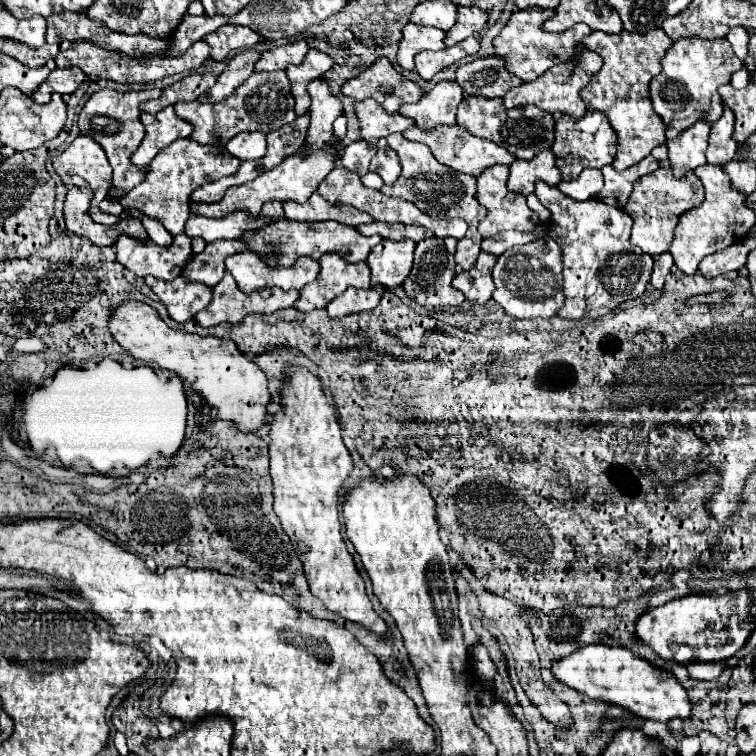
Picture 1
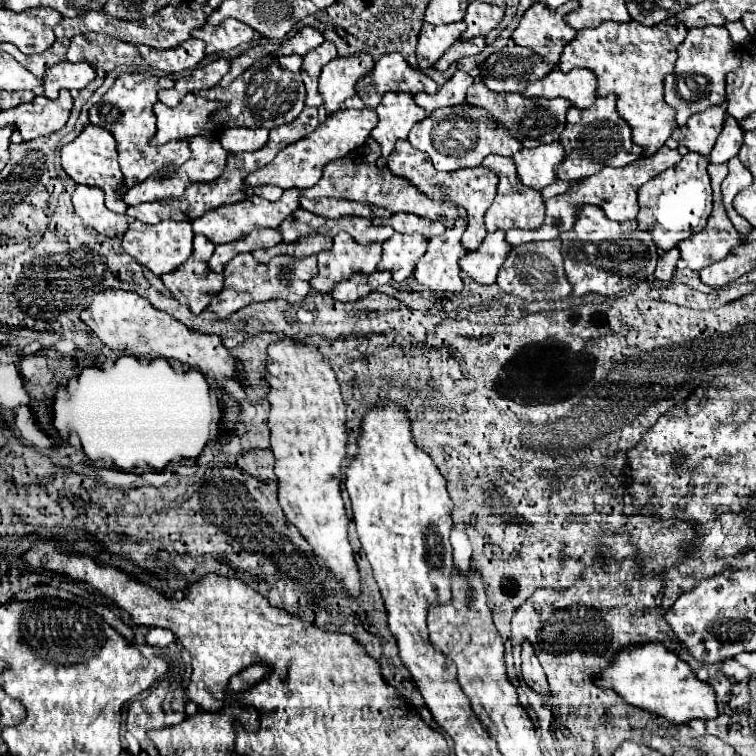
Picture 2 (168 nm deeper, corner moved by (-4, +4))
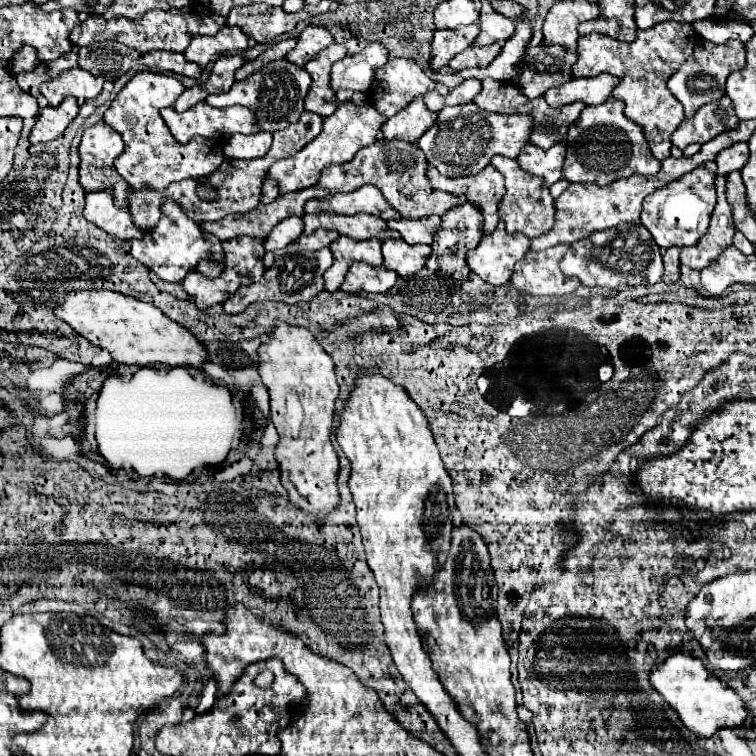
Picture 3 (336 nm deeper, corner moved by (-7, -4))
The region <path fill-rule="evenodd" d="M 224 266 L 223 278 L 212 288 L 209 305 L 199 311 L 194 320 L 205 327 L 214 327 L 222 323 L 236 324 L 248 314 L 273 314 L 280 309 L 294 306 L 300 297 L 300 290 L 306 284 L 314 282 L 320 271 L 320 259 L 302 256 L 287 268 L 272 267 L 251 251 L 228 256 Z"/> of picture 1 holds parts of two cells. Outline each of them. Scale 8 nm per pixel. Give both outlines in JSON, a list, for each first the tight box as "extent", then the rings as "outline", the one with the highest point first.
[{"extent":[224,251,320,293],"outline":[[[245,251],[238,254],[233,254],[228,256],[225,260],[224,266],[226,271],[229,271],[237,287],[245,293],[250,293],[259,288],[265,287],[278,287],[282,290],[298,290],[300,291],[305,287],[306,284],[314,282],[320,271],[320,259],[310,258],[309,256],[302,256],[295,260],[295,263],[287,268],[282,267],[272,267],[268,265],[266,261],[262,260],[251,251]]]},{"extent":[194,271,300,328],"outline":[[[225,271],[222,280],[212,288],[211,302],[196,314],[194,320],[205,328],[214,327],[222,323],[236,324],[243,320],[243,317],[248,316],[248,314],[273,314],[273,312],[280,309],[294,306],[299,297],[300,291],[298,290],[285,291],[278,287],[259,288],[253,292],[245,293],[237,287],[233,275],[229,271]]]}]

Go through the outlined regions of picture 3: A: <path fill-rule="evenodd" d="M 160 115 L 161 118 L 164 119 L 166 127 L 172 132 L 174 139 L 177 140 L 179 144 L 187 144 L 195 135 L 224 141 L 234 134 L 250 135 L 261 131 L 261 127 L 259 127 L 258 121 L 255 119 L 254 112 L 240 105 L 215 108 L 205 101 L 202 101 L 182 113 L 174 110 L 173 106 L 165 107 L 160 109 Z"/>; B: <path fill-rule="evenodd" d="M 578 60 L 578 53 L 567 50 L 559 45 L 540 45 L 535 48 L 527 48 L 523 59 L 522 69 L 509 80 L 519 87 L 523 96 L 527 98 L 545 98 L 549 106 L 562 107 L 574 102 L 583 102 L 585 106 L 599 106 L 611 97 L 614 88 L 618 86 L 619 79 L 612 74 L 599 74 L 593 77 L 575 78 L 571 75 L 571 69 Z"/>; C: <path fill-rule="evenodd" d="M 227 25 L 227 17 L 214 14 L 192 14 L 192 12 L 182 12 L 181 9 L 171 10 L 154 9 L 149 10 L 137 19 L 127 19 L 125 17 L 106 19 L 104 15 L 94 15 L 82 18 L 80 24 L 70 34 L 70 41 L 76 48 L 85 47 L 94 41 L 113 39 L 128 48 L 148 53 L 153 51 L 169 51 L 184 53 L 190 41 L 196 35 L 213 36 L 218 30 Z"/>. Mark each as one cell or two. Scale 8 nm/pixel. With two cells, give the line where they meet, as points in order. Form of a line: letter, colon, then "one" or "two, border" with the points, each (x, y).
A: one
B: two, border (573, 77), (560, 85), (550, 87), (543, 96)
C: one

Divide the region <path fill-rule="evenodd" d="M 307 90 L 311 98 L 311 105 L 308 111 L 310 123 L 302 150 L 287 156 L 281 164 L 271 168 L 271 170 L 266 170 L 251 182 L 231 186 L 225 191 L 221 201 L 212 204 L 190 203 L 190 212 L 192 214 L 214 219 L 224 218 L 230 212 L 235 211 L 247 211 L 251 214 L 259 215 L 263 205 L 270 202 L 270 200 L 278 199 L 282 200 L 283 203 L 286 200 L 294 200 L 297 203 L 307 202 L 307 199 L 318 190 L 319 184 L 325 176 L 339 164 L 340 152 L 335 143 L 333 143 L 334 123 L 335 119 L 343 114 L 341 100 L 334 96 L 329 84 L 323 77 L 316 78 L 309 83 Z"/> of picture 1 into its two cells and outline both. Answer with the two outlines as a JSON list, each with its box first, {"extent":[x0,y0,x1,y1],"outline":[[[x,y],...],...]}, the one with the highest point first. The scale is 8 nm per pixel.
[{"extent":[303,77,343,149],"outline":[[[323,77],[316,78],[309,83],[307,90],[311,98],[311,105],[308,111],[308,114],[310,115],[310,123],[303,148],[325,149],[325,147],[328,147],[330,143],[333,142],[335,119],[343,114],[343,104],[341,103],[341,100],[336,98],[334,93],[331,92],[329,84]]]},{"extent":[190,142,340,219],"outline":[[[333,142],[325,149],[302,148],[295,154],[287,156],[278,166],[261,173],[260,176],[257,176],[251,182],[231,186],[225,191],[221,201],[212,204],[190,203],[190,212],[207,218],[219,219],[235,211],[247,211],[251,214],[259,215],[263,205],[275,199],[282,200],[283,203],[286,200],[294,200],[297,203],[307,202],[307,199],[318,190],[319,184],[325,176],[333,168],[336,168],[339,161],[340,152]]]}]

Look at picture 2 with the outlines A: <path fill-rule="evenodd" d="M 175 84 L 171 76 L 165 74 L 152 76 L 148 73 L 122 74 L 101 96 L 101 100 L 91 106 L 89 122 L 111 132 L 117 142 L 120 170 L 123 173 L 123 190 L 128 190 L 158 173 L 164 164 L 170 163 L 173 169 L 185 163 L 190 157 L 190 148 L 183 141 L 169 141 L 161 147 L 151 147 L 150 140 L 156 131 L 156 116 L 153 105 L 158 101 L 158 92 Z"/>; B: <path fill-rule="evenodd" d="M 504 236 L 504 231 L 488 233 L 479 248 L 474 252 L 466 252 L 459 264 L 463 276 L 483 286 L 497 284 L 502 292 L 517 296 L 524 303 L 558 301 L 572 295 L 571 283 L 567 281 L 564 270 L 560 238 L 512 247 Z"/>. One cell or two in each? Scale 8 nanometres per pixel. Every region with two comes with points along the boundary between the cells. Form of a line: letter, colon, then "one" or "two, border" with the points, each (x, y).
A: one
B: two, border (512, 247), (504, 257), (496, 273), (496, 283)

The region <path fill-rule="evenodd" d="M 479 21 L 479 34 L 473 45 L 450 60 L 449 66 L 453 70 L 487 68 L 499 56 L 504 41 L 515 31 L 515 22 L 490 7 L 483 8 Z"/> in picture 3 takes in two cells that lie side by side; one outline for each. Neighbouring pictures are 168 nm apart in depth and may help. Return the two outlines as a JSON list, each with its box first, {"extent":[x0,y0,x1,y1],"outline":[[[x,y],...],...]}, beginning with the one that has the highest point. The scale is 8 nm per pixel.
[{"extent":[473,7,515,47],"outline":[[[485,7],[479,16],[479,34],[473,41],[477,47],[489,46],[494,43],[503,44],[515,31],[515,22],[497,14],[490,7]]]},{"extent":[449,43,502,70],"outline":[[[501,43],[490,44],[489,46],[470,46],[450,60],[449,66],[453,70],[470,68],[487,68],[502,51]]]}]

